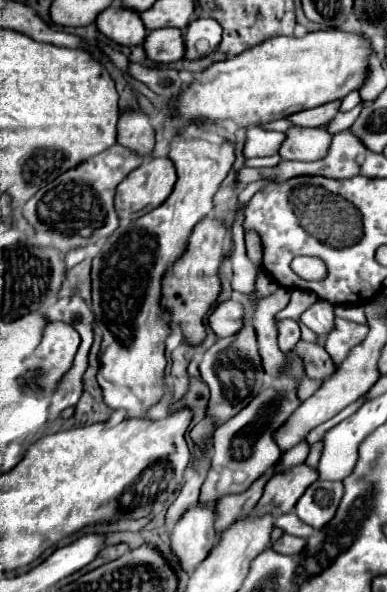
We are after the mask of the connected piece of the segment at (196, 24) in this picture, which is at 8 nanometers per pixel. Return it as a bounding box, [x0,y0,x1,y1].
[184,17,222,59]

